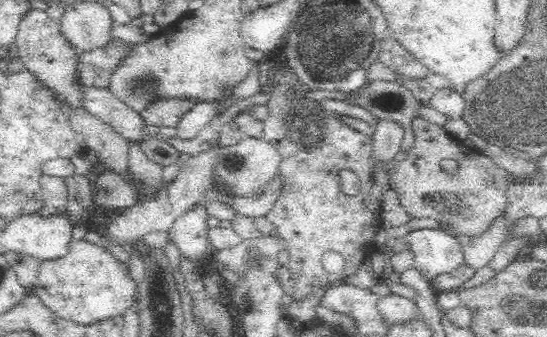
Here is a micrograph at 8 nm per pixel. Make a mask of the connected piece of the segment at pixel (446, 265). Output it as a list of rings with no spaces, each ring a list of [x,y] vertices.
[[[423,229],[409,233],[404,239],[409,244],[409,250],[414,254],[415,268],[432,281],[436,276],[450,273],[465,263],[464,251],[455,235],[439,229]]]

